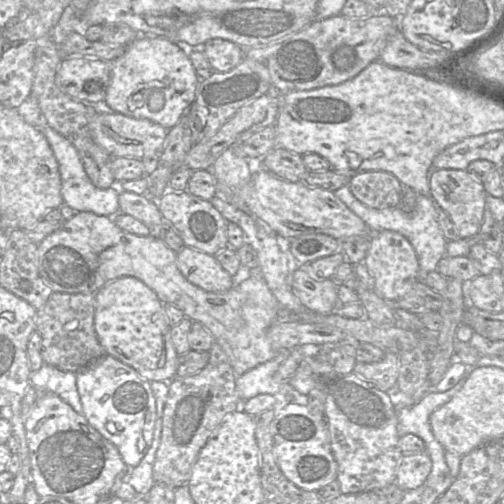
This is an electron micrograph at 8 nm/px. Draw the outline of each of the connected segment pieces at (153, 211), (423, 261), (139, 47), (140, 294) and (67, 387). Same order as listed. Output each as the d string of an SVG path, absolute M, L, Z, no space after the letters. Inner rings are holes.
M121 191L119 195L120 213L133 216L150 229L151 235L160 237L163 217L157 201L148 194L138 195L133 192Z
M349 184L342 186L334 191L334 193L352 212L365 222L371 233L391 230L402 234L410 241L418 258L419 281L424 281L431 271L437 270L438 262L445 255L450 257L468 256L471 247L476 243L483 244L483 240L489 235L493 226L496 224L491 211L486 206L484 220L476 236L468 239L459 239L457 241L447 241L438 224L438 207L430 195L418 194L414 210L405 212L400 206L384 209L368 207L352 194Z
M141 35L127 45L124 54L110 62L110 83L107 88L104 101L116 113L123 114L135 119L148 119L160 124L169 130L174 127L180 118L187 112L196 97L196 89L200 78L188 56L177 43L165 37ZM153 90L160 90L164 94L164 106L159 111L151 111L148 105L150 94ZM142 93L143 99L134 104L132 95Z
M124 276L95 293L94 328L106 355L134 368L148 381L170 382L176 377L178 353L173 345L164 304L141 280Z
M43 364L30 377L30 385L34 386L39 396L52 392L68 403L77 413L83 413L83 407L76 384L77 372L63 371L54 366Z

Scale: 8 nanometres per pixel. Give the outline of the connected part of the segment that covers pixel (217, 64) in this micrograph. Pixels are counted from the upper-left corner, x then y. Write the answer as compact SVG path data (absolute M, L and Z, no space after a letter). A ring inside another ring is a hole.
M221 38L210 39L200 48L215 72L227 72L239 65L246 50L234 42Z

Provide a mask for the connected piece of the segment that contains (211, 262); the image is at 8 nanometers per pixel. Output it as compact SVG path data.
M184 246L177 252L177 266L189 282L207 292L227 292L233 287L233 277L213 255Z

